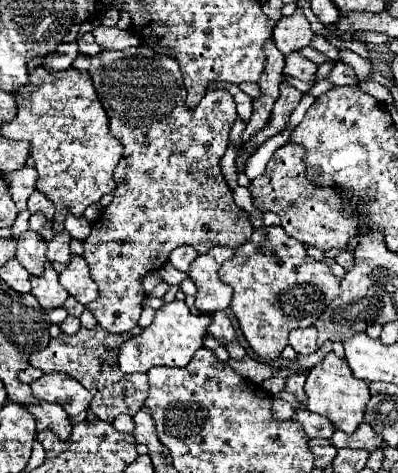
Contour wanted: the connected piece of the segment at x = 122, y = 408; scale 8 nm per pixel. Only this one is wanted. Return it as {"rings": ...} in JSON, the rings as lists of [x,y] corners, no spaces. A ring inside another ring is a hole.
{"rings":[[[100,326],[96,330],[82,328],[74,336],[62,332],[58,338],[52,338],[44,350],[34,352],[30,356],[30,366],[40,368],[44,374],[64,372],[74,380],[78,380],[92,394],[92,402],[88,404],[86,412],[94,414],[102,422],[112,422],[118,414],[134,416],[148,396],[148,376],[124,374],[116,364],[122,342],[130,338],[132,334],[112,334]]]}

